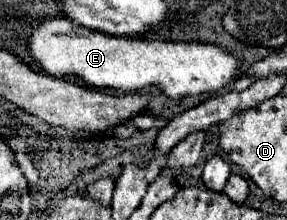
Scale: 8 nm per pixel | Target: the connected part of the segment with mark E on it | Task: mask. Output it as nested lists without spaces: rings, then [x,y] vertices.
[[[68,18],[42,20],[40,26],[34,26],[28,46],[32,48],[32,56],[52,76],[60,78],[66,74],[78,74],[90,86],[116,88],[124,92],[134,92],[156,84],[170,98],[200,96],[204,92],[220,90],[238,74],[238,60],[214,44],[172,44],[116,38],[102,32],[92,32]]]

